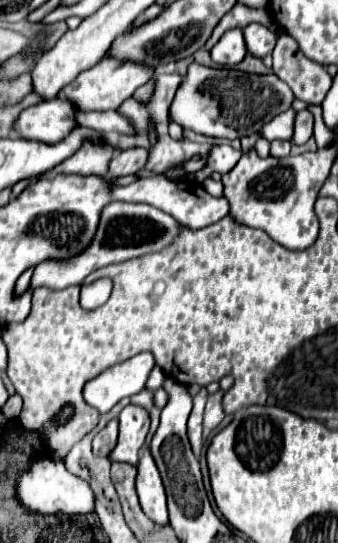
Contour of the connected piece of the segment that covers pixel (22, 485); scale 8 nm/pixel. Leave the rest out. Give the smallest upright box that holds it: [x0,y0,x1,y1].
[17,457,95,515]

